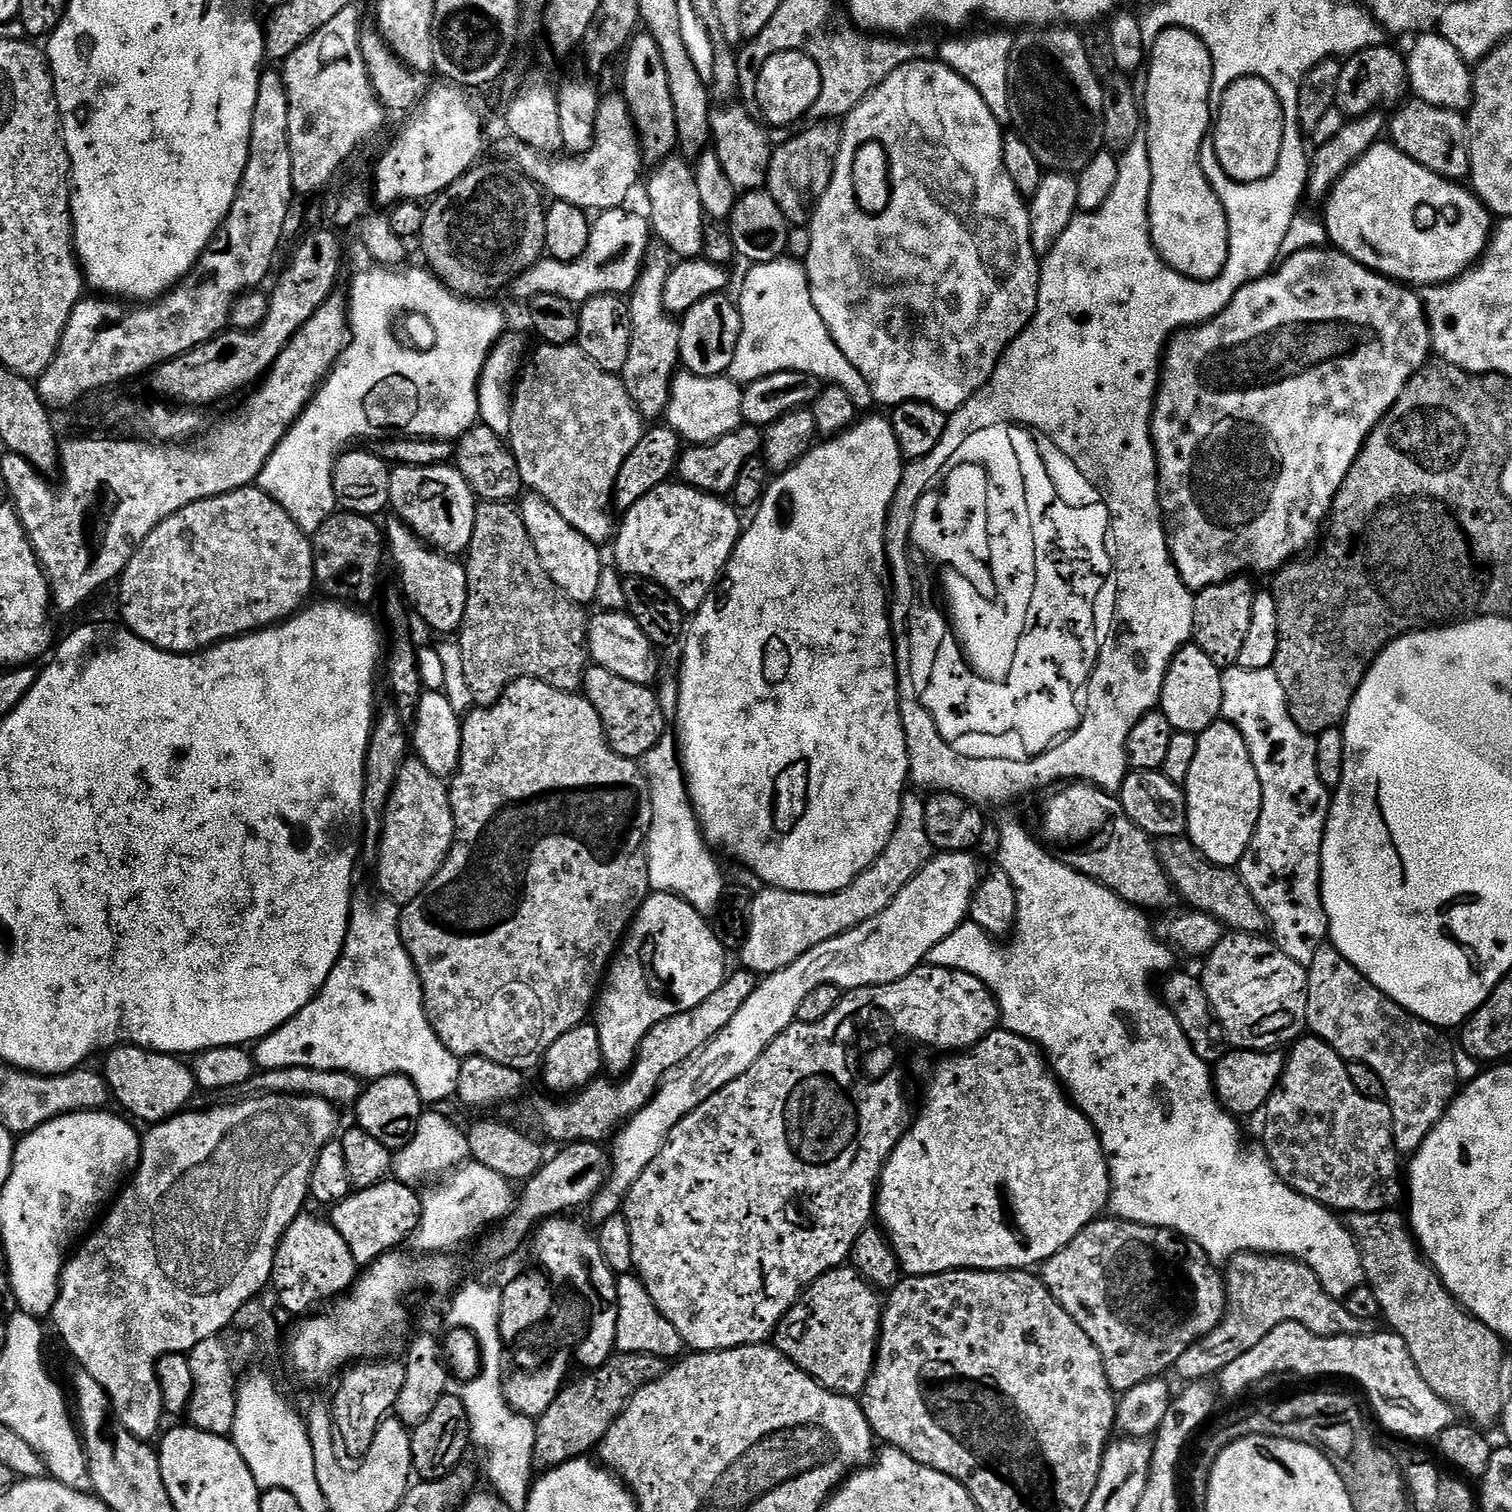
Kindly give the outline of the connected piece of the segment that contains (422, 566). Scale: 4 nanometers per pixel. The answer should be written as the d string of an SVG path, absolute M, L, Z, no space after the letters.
M392 518L388 528L386 524L386 548L390 553L390 560L396 563L396 572L400 575L400 584L404 587L403 595L407 603L433 628L436 632L459 633L464 627L468 602L468 570L459 559L447 554L441 554L435 548L424 543L403 520Z

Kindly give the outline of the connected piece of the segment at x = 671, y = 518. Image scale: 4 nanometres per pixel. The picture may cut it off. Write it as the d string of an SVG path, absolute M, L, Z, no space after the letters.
M665 482L650 490L646 498L642 498L623 513L624 521L621 524L619 521L618 531L614 536L614 545L616 544L614 564L625 577L641 576L653 580L679 602L685 613L695 614L709 603L708 595L711 594L712 587L719 580L721 583L725 575L728 560L740 540L741 513L723 495L712 495L683 482L672 483Z

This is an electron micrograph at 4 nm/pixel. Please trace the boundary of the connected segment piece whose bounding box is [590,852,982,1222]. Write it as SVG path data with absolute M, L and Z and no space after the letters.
M950 852L947 854L933 855L927 866L894 898L894 902L886 910L882 910L880 916L870 918L862 922L854 930L842 934L837 940L831 940L829 944L821 944L819 949L807 957L803 963L797 962L791 968L783 968L780 972L774 972L765 975L759 981L742 1006L738 1014L713 1038L708 1045L697 1055L693 1056L687 1064L683 1065L675 1074L669 1075L656 1096L638 1114L634 1114L627 1124L623 1125L617 1131L610 1144L610 1175L608 1183L600 1189L595 1200L590 1205L592 1216L596 1222L603 1222L610 1217L617 1215L621 1211L622 1201L627 1196L628 1191L638 1182L642 1170L658 1158L662 1146L668 1141L668 1135L672 1128L678 1126L682 1118L686 1118L697 1108L702 1106L702 1102L709 1100L718 1090L722 1090L730 1082L734 1082L758 1058L772 1045L787 1028L793 1027L797 1023L796 1015L798 1008L806 999L806 994L812 990L818 990L818 986L833 984L842 990L851 990L854 988L876 988L880 984L892 984L895 980L900 980L904 976L909 976L915 968L921 967L927 961L928 952L934 950L942 938L946 938L956 929L957 924L965 923L972 907L972 896L976 892L976 885L982 879L982 872L972 868L976 864L975 855L972 852Z

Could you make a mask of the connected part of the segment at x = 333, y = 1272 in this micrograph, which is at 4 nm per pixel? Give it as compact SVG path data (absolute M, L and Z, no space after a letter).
M308 1215L297 1216L286 1230L276 1251L271 1278L274 1288L276 1284L276 1296L281 1306L295 1318L307 1317L321 1306L345 1295L358 1279L358 1265L346 1239L342 1238L328 1218L319 1220L316 1216Z

